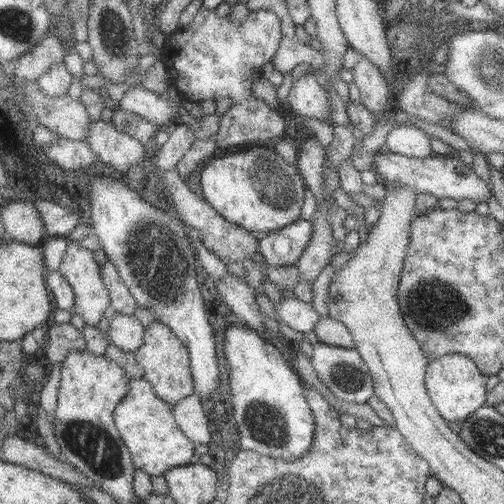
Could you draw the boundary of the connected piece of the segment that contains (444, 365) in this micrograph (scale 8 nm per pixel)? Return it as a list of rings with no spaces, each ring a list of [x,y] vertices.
[[[448,354],[428,364],[425,386],[428,396],[438,413],[448,422],[462,424],[470,415],[486,405],[489,391],[484,374],[469,357],[460,354]]]

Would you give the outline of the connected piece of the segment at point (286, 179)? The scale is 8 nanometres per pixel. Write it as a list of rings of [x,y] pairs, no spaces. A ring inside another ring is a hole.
[[[256,144],[248,150],[210,158],[201,173],[201,187],[205,201],[212,205],[224,220],[258,236],[284,228],[287,224],[300,219],[307,189],[297,165],[286,162],[278,151],[268,148],[265,144]]]

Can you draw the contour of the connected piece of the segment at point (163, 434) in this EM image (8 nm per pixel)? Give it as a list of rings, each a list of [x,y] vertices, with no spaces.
[[[142,377],[132,379],[132,394],[116,406],[116,426],[131,451],[135,468],[151,476],[166,475],[173,467],[186,466],[196,461],[194,445],[179,427],[172,407],[158,397],[153,387]]]

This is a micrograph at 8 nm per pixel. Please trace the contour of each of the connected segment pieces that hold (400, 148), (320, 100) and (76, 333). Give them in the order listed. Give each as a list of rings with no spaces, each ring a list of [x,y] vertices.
[[[416,126],[396,128],[388,134],[385,149],[410,158],[428,158],[434,154],[431,136]]]
[[[306,73],[293,81],[287,100],[290,108],[298,116],[307,116],[320,122],[327,122],[329,117],[327,92],[322,89],[313,75]]]
[[[53,323],[49,326],[49,345],[45,349],[46,356],[53,364],[64,364],[73,351],[85,351],[86,340],[81,330],[72,324]]]

